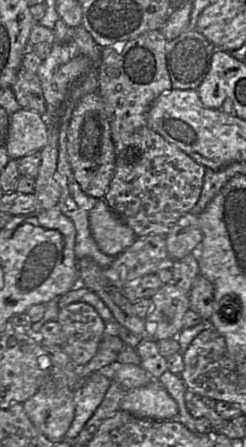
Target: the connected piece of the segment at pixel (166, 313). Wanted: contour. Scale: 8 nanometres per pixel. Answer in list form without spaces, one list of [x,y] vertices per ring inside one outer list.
[[[166,283],[151,301],[152,308],[144,319],[151,338],[158,342],[176,337],[183,329],[184,314],[190,309],[188,293]]]

